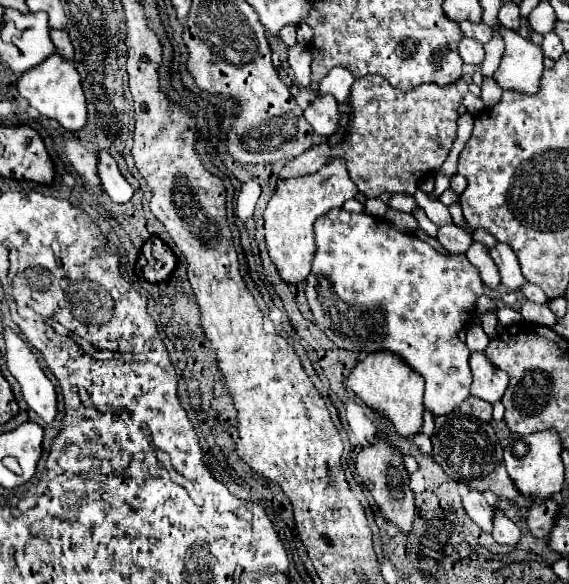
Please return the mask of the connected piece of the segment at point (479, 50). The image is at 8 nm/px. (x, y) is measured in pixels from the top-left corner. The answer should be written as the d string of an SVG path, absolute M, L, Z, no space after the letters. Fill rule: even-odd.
M462 37L460 43L458 43L458 53L462 57L464 63L470 63L470 65L480 65L482 59L484 59L484 47L468 37Z

